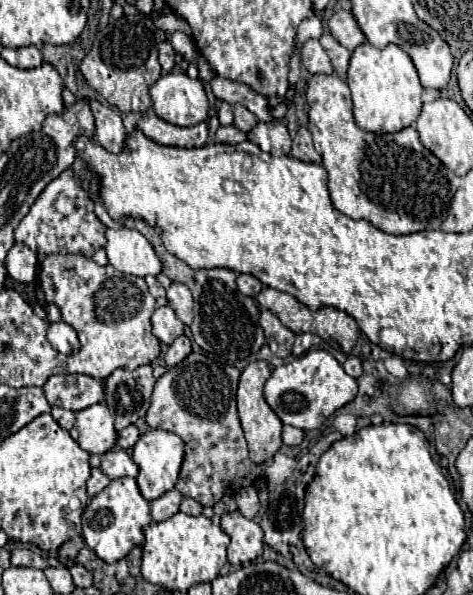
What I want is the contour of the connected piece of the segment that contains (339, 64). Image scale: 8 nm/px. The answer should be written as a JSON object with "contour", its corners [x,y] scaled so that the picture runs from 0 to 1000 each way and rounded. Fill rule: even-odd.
{"contour":[[[698,55],[693,59],[681,59],[677,62],[677,72],[681,79],[689,82],[698,103],[702,103],[702,113],[706,113],[706,123],[719,129],[719,133],[732,133],[732,119],[736,119],[736,103],[740,103],[740,86],[732,79],[723,79]]]}

